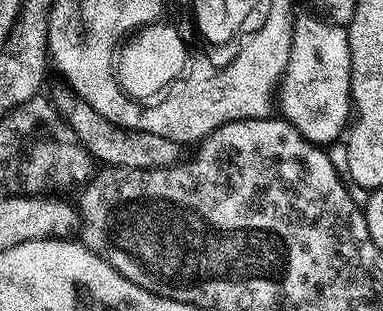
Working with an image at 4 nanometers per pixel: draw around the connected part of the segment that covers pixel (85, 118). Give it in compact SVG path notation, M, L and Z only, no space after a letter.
M62 89L55 95L57 112L75 129L75 135L84 147L90 151L94 160L106 168L122 167L123 169L167 169L175 167L182 162L182 144L171 141L167 137L159 137L159 133L147 133L120 127L109 123L102 117L86 107L80 99L74 97L68 90Z

